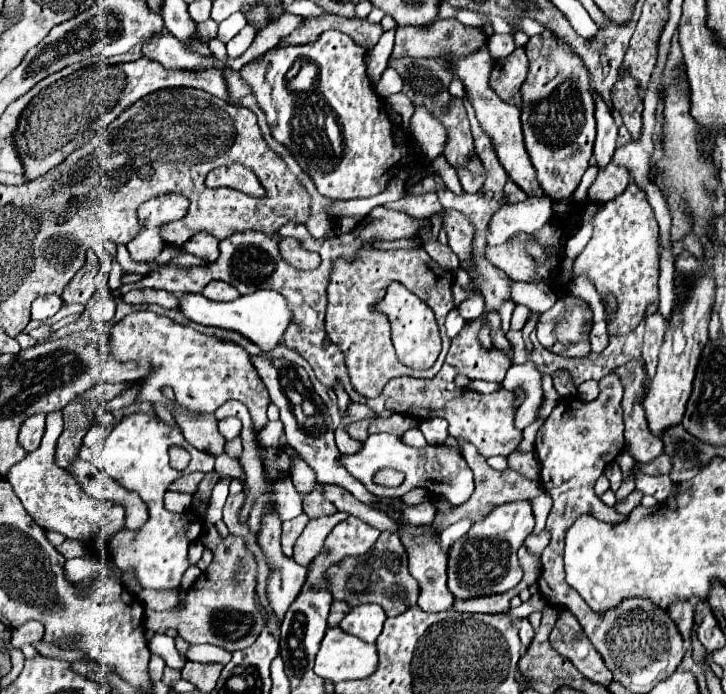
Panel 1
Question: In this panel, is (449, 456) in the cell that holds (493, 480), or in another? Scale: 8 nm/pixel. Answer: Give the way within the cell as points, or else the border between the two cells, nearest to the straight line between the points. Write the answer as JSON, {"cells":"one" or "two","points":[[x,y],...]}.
{"cells":"two","points":[[448,503],[455,506],[463,505],[470,500],[475,491],[472,468],[466,463],[460,447]]}

